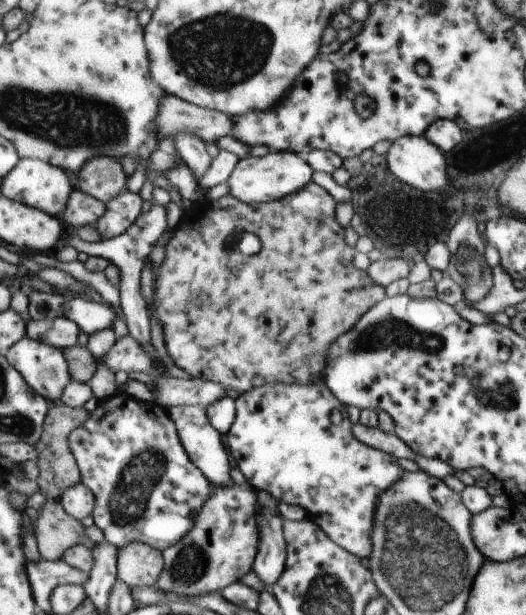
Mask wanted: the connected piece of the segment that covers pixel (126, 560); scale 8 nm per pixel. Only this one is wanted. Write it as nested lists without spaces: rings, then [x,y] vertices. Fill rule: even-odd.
[[[140,542],[123,547],[118,552],[118,563],[118,579],[133,588],[155,586],[166,570],[163,552]]]

